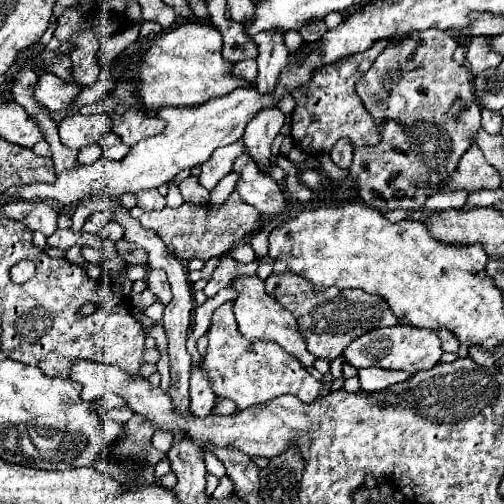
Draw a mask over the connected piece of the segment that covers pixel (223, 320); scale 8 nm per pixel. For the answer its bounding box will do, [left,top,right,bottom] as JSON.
[201,301,323,409]

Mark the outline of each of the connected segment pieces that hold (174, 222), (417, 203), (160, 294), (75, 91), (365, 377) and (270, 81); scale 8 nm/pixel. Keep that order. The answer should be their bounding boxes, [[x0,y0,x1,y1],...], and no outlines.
[[139,191,261,261],[349,27,481,211],[147,269,171,305],[35,73,83,111],[357,367,411,391],[253,33,289,93]]

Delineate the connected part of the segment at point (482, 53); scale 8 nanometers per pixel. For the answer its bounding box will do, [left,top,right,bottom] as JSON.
[467,37,503,75]

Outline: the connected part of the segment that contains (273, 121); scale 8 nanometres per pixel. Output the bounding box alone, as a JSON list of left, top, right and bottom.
[243,107,285,175]

